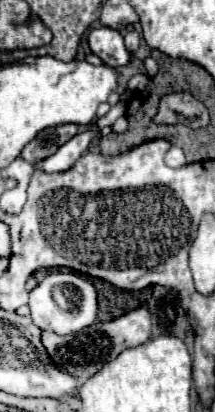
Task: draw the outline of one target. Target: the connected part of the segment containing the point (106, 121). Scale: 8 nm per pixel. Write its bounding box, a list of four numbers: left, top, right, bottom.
[96,101,126,129]

